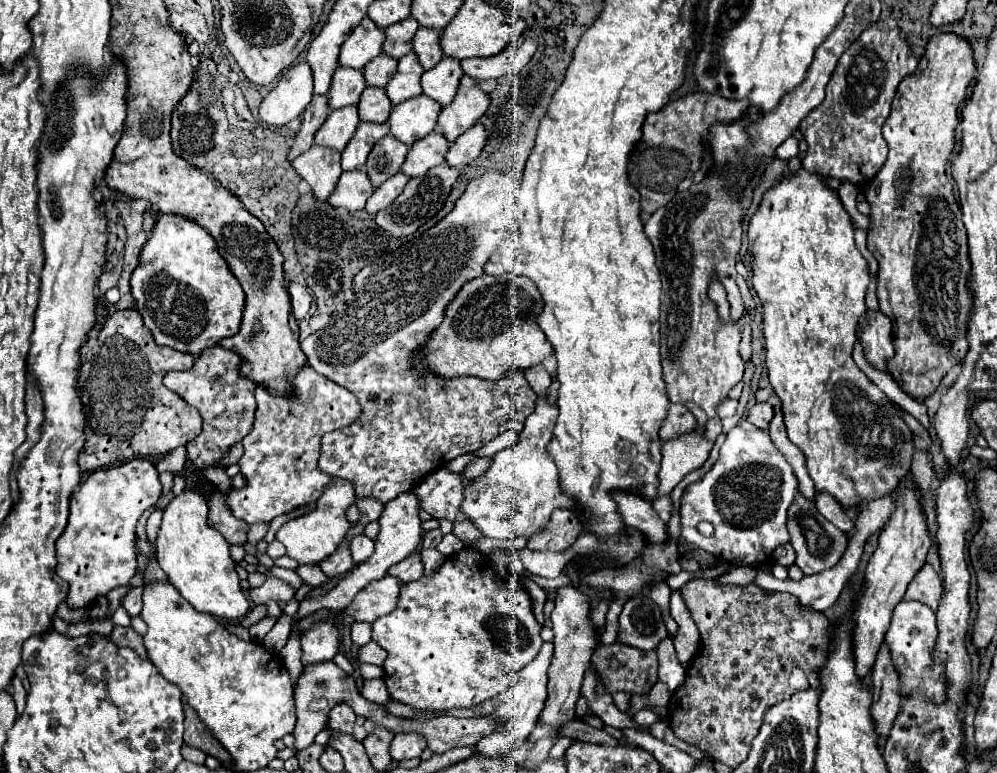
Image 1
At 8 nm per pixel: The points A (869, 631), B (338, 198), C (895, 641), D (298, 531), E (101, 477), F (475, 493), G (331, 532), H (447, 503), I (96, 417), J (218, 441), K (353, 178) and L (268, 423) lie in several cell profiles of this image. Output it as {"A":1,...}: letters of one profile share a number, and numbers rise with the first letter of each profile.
{"A":1,"B":2,"C":3,"D":4,"E":5,"F":6,"G":4,"H":7,"I":8,"J":9,"K":2,"L":10}

